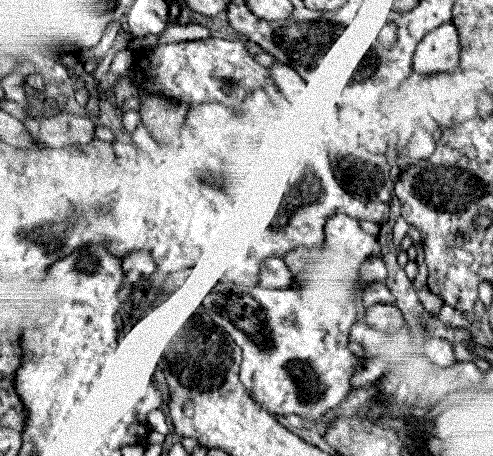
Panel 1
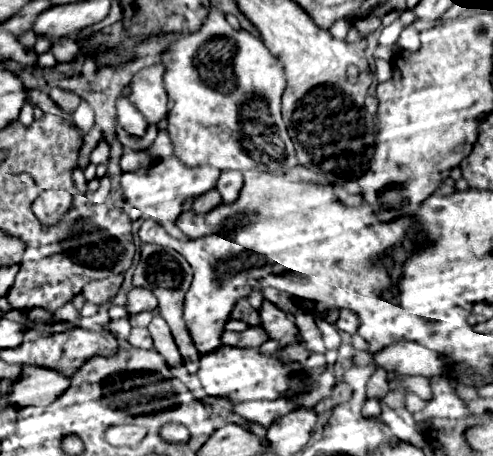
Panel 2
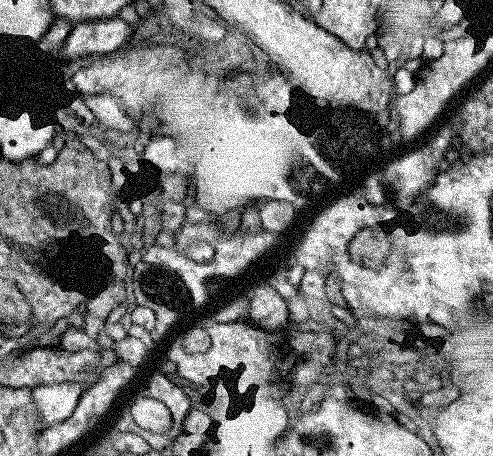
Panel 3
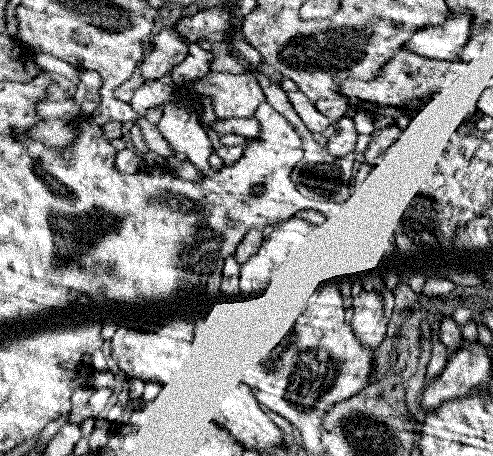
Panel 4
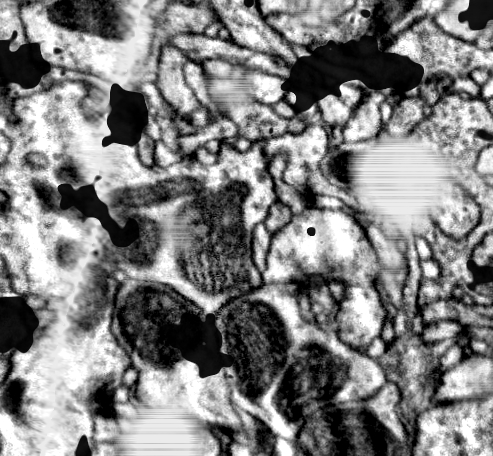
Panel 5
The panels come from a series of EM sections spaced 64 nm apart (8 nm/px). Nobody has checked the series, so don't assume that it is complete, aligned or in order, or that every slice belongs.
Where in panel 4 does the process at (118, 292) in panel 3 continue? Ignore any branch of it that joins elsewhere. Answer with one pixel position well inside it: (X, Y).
(382, 139)

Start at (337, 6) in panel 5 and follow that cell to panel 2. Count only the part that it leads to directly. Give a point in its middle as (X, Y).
(125, 436)

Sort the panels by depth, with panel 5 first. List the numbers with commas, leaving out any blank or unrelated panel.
5, 4, 2, 1, 3

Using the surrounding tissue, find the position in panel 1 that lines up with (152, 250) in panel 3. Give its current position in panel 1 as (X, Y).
(380, 216)

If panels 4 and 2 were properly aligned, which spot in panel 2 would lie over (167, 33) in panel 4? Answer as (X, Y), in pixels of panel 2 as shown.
(295, 444)

